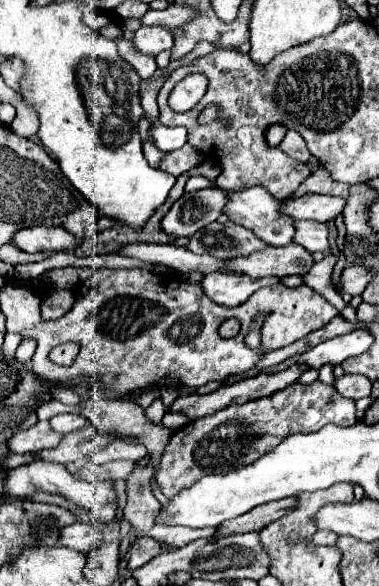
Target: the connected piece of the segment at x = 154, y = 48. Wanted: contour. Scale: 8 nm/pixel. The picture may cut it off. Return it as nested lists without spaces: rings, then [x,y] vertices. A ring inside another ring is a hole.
[[[142,25],[134,33],[134,45],[142,53],[158,55],[160,51],[166,51],[174,45],[174,37],[172,37],[172,31],[168,27],[158,27],[158,25],[146,27],[146,25]]]

